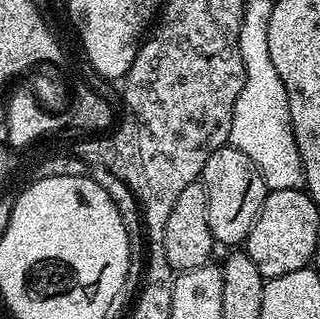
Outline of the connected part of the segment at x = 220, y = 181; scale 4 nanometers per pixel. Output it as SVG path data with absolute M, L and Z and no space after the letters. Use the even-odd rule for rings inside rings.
M224 146L209 154L201 183L207 191L207 221L213 238L220 245L242 245L269 191L261 178L261 170L257 170L257 166L253 166L253 158L241 154L241 150Z

